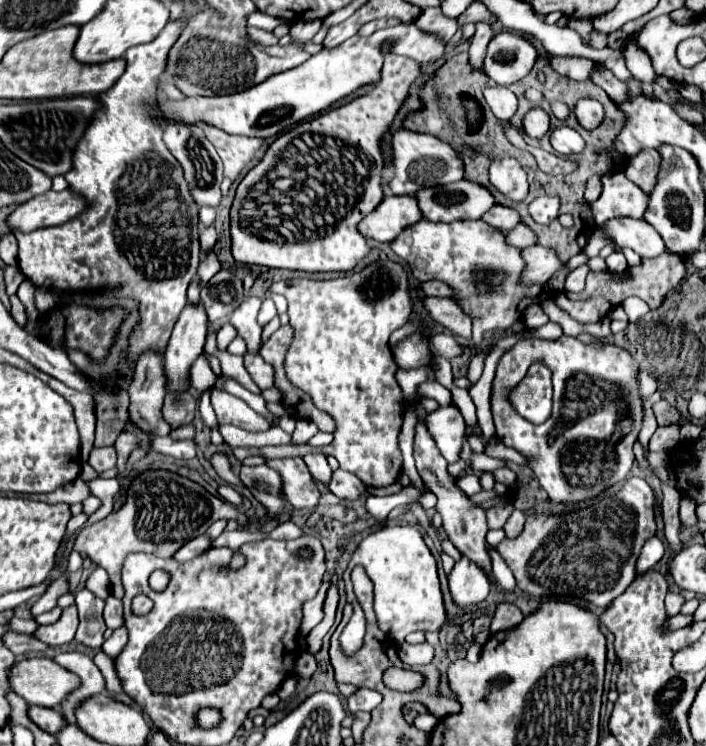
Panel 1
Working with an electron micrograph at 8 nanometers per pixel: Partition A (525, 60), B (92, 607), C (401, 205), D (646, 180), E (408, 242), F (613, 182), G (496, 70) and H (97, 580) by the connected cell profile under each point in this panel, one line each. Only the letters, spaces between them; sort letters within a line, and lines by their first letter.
A G
B
C
D
E
F
H

